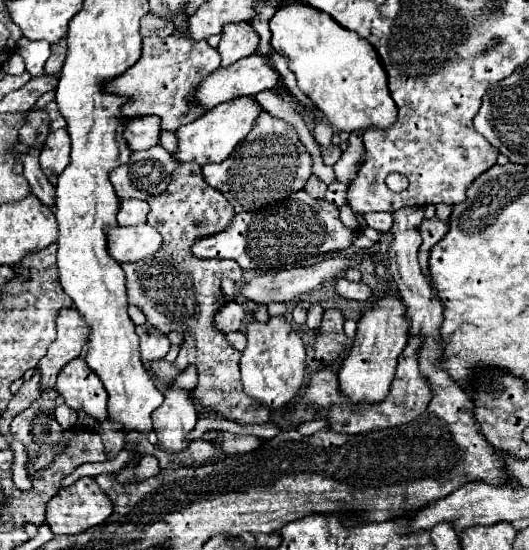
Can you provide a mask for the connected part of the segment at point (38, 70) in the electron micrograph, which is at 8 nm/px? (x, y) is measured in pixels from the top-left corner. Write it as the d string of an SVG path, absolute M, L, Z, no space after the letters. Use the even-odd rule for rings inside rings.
M21 37L17 43L17 53L25 59L27 65L27 73L31 73L33 77L45 75L45 61L49 57L51 51L51 43L43 43L43 41L31 41L27 37Z

